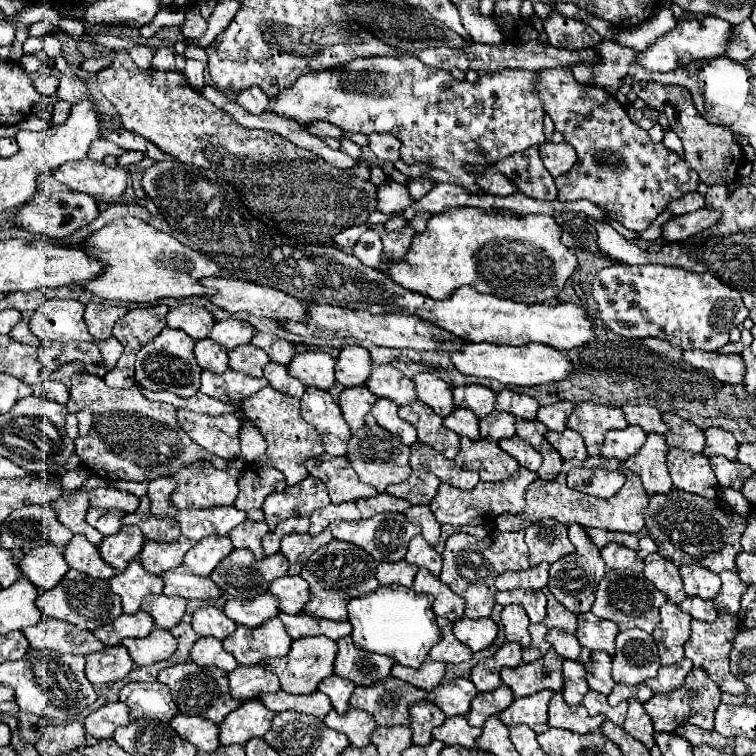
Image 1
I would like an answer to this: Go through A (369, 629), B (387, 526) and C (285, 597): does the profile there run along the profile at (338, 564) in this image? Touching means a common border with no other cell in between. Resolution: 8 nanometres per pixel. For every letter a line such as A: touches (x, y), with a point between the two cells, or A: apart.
A: touches (355, 597)
B: touches (358, 546)
C: touches (308, 590)

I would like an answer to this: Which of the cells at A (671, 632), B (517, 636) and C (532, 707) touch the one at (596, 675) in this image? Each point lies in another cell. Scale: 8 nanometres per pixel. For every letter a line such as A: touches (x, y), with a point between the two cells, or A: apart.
A: apart
B: apart
C: apart

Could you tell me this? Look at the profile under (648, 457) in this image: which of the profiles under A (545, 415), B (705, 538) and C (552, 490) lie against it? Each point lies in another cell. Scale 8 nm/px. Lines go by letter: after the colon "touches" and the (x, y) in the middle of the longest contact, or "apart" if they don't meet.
A: apart
B: touches (660, 492)
C: touches (639, 480)

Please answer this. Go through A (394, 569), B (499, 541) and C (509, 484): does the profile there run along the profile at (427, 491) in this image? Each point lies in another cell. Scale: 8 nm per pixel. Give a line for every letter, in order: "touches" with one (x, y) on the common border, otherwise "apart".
A: apart
B: apart
C: touches (435, 493)

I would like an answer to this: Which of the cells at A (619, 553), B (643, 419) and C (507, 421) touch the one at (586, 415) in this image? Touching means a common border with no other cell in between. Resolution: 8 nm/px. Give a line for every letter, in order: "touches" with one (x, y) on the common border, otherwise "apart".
A: apart
B: touches (624, 416)
C: apart

